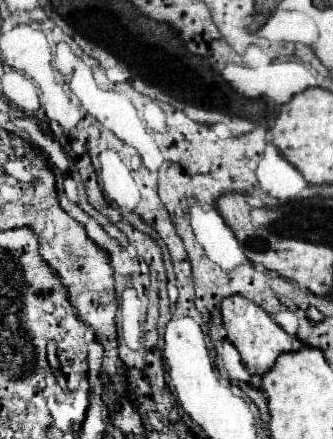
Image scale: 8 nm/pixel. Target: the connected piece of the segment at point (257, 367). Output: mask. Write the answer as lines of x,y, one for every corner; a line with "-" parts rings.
239,294
229,296
221,302
221,314
223,314
223,324
227,328
227,338
239,350
241,360
251,374
263,376
265,372
269,372
273,368
279,354
293,350
291,336
255,302
247,300

